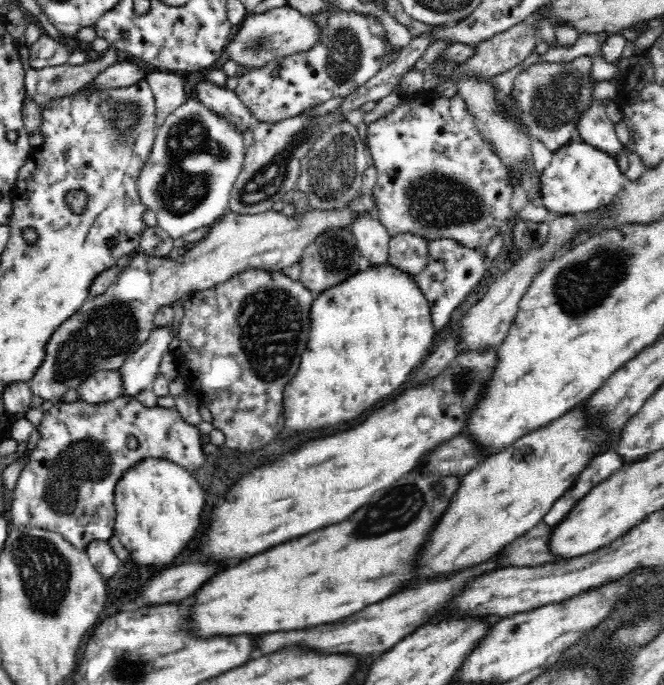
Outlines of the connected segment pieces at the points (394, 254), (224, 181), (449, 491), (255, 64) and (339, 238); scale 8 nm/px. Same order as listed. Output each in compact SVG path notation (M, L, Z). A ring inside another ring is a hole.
M403 233L389 240L388 262L412 276L426 267L428 240L417 235Z
M191 96L182 106L168 114L156 130L154 146L151 147L136 184L140 201L146 208L156 212L158 226L172 239L181 238L201 228L212 228L226 215L233 186L246 161L246 152L248 147L240 125L208 109L197 96Z
M410 472L352 514L346 522L310 532L298 540L270 548L264 554L244 560L242 564L214 574L194 592L194 622L202 634L268 634L284 630L302 630L318 624L330 624L352 616L358 610L392 596L404 578L410 578L416 548L434 526L436 518L448 506L460 476L420 476Z
M284 5L263 13L252 12L246 15L241 24L235 28L225 49L229 58L243 69L254 69L262 68L278 58L306 52L313 48L318 40L320 40L320 23Z
M342 228L326 230L325 233L320 234L303 250L299 265L301 266L300 280L303 285L309 290L322 292L354 276L357 272L365 271L371 264L359 252L351 230Z

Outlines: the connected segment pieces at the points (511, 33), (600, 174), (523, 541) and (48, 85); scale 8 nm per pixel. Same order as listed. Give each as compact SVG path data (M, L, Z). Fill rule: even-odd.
M526 21L520 22L510 30L495 34L486 42L480 42L475 47L474 54L460 69L469 69L473 74L484 75L486 78L502 74L531 54L536 40L539 41L539 37L534 37L535 33L533 25Z
M574 140L556 152L548 153L544 164L541 176L543 204L549 212L562 215L596 212L621 193L627 179L614 156L582 140Z
M542 520L521 537L516 537L516 540L498 555L501 568L533 567L558 560L547 551L550 533L551 526Z
M109 46L98 59L80 65L66 63L41 69L32 67L25 72L25 89L42 108L52 97L76 92L123 57L125 54Z

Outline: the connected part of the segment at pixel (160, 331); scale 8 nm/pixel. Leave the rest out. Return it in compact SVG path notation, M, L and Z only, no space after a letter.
M155 327L148 340L125 358L122 366L117 368L121 380L121 396L137 397L143 390L153 388L153 380L160 374L162 354L169 351L170 342L170 327Z

